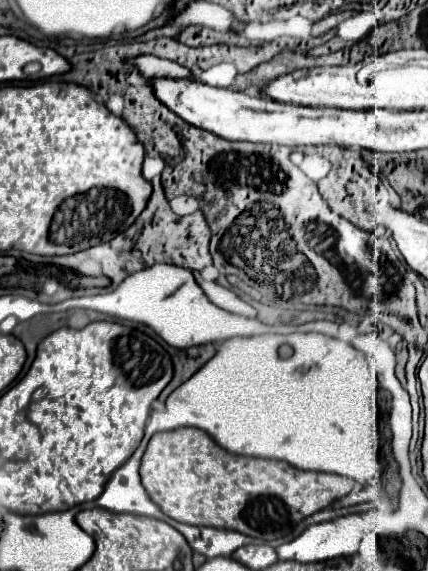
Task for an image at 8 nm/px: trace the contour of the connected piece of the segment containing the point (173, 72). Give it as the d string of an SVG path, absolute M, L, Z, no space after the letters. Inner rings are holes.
M139 56L135 58L135 68L145 74L145 78L169 76L169 78L193 78L189 70L179 66L177 62L155 58L155 56Z

